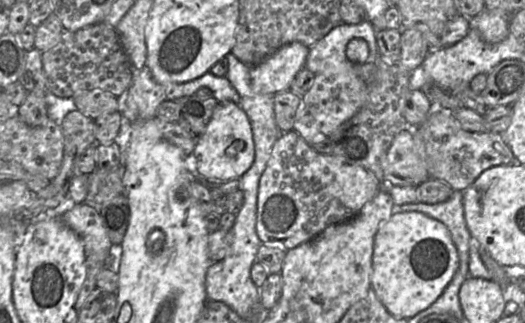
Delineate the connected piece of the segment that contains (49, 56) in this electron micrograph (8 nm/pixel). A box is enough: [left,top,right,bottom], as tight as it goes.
[42,22,133,98]

